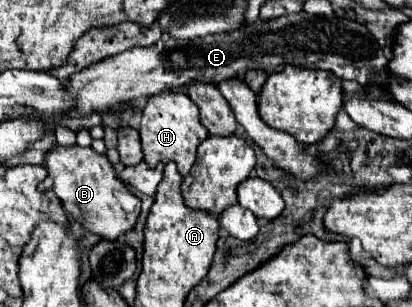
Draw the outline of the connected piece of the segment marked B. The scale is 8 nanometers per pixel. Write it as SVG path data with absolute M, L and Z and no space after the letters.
M55 143L55 147L45 155L43 167L47 169L47 177L39 185L39 189L53 189L55 195L61 199L65 211L87 231L115 241L135 225L141 213L141 201L123 185L123 181L117 179L107 155L101 155L91 147L63 147Z

